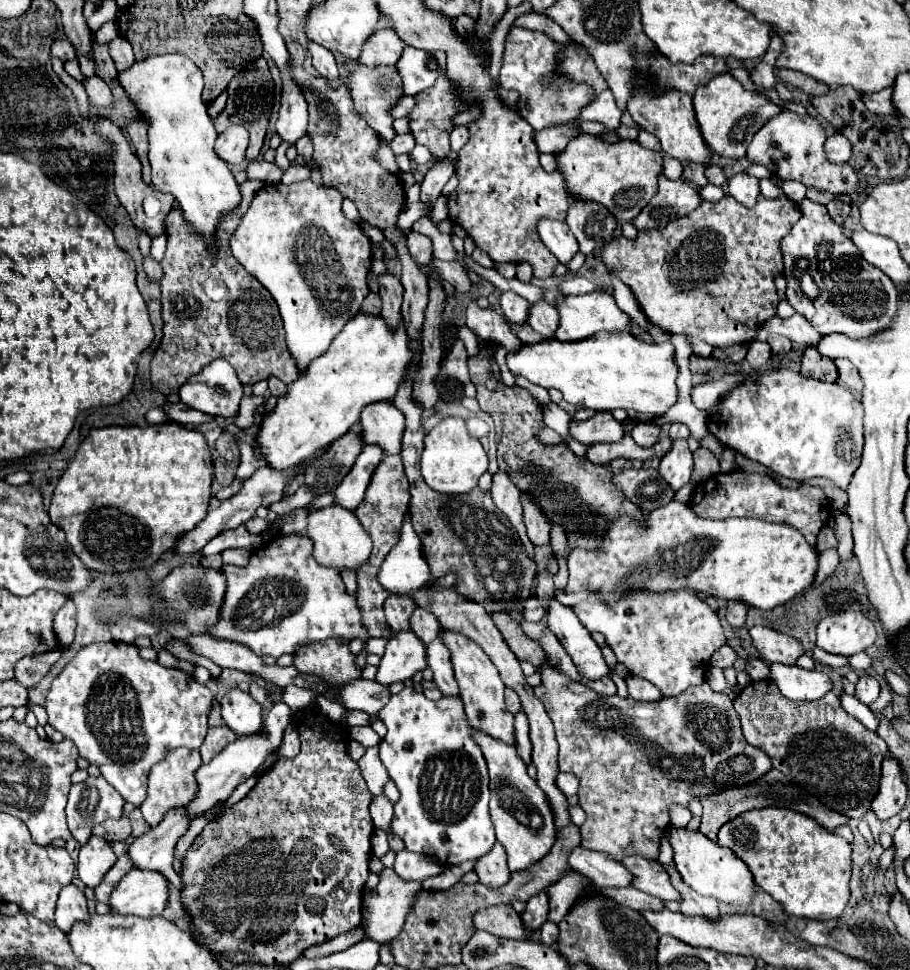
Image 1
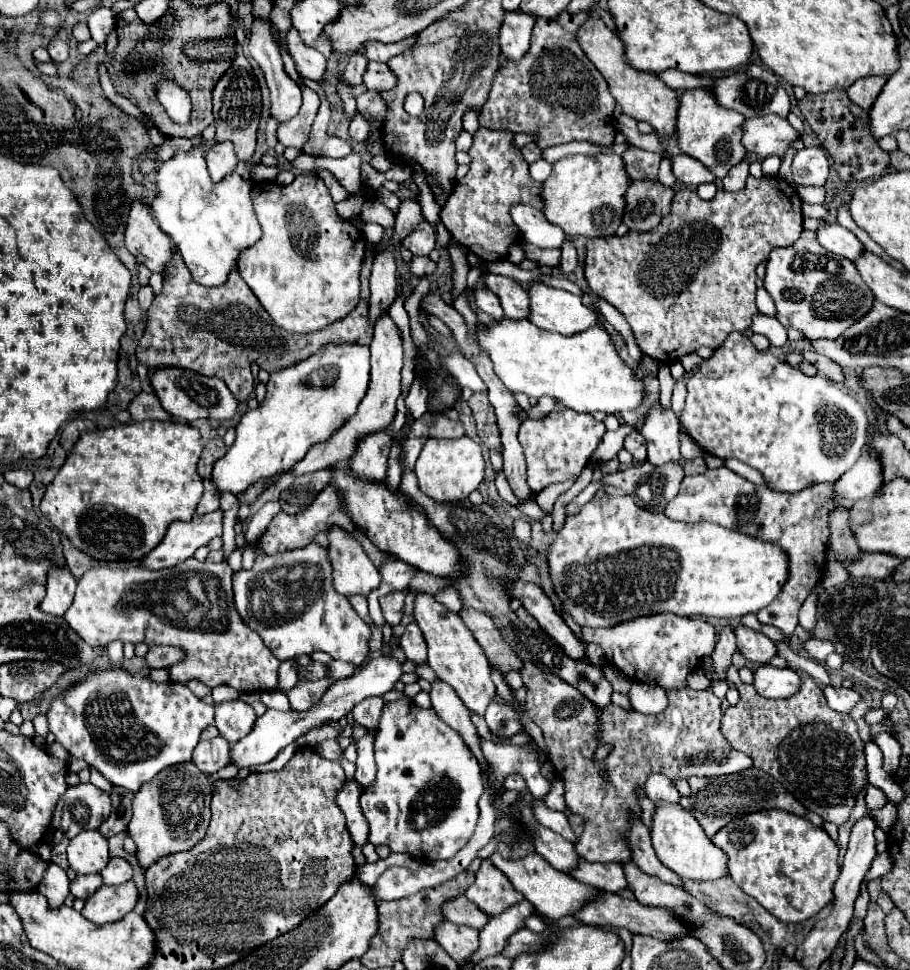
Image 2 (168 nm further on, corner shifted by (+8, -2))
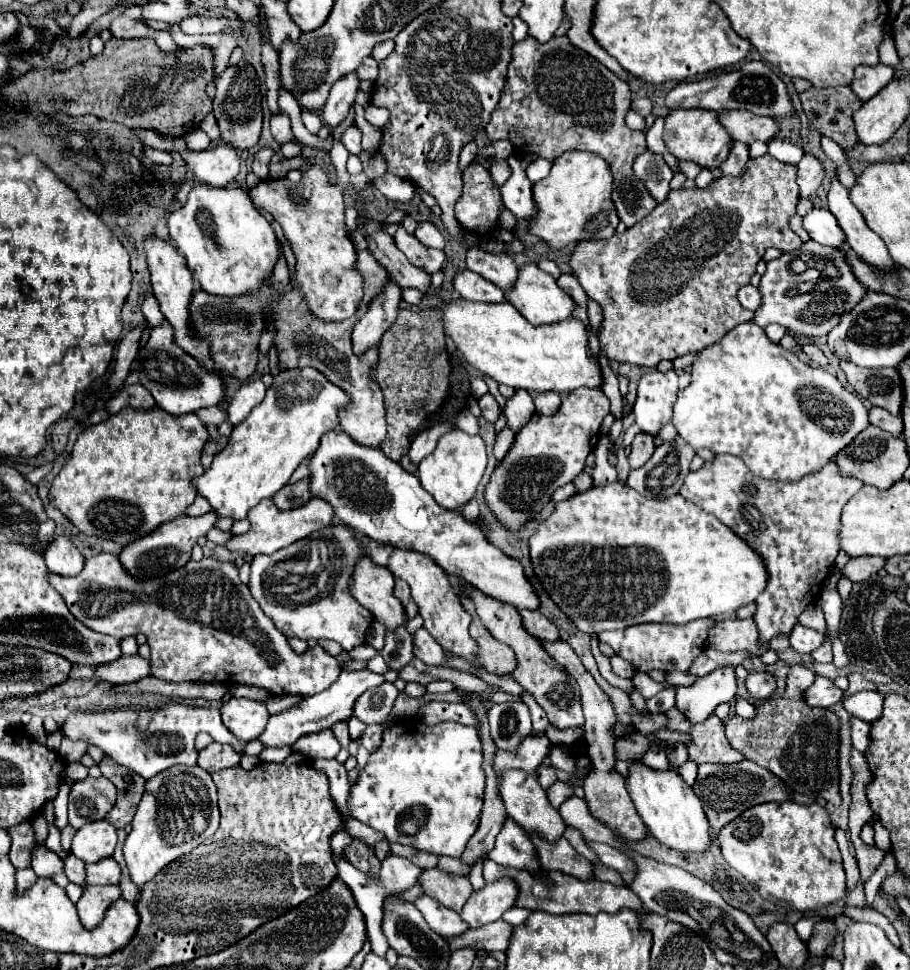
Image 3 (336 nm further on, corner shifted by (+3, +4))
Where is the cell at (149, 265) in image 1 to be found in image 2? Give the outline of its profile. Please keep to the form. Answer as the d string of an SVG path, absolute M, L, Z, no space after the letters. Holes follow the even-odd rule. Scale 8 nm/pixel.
M143 285L143 287L139 289L139 293L137 293L137 299L139 299L141 309L147 311L149 305L151 305L151 301L153 301L153 287L151 287L151 285Z

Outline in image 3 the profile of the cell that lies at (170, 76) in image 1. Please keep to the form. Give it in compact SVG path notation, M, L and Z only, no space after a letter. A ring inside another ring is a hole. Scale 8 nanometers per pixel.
M196 185L186 205L168 217L170 239L184 255L186 265L202 291L222 297L238 297L256 293L274 273L274 265L280 259L280 243L270 223L256 211L242 185L214 189L208 185ZM199 220L211 220L209 229Z

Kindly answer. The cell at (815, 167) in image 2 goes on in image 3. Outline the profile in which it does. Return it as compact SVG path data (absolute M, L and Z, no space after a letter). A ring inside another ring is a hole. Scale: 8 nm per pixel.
M804 155L802 161L798 163L798 175L796 175L800 197L810 197L820 187L822 179L824 179L822 163L812 155Z

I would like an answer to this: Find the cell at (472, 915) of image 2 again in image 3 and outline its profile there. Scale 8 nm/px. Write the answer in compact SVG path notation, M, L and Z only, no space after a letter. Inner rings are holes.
M438 867L422 869L418 883L424 893L438 899L444 907L460 913L468 899L468 877L442 871Z

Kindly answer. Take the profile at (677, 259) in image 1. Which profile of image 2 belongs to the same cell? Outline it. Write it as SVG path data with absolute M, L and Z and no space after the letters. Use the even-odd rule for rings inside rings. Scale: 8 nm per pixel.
M749 177L743 193L717 191L711 201L701 199L693 189L681 189L675 195L671 213L653 231L629 231L623 237L589 239L585 279L599 297L625 315L641 351L671 365L699 347L717 349L727 339L727 333L745 333L751 327L751 317L759 313L755 305L757 265L767 261L771 249L795 243L801 231L801 199L781 177Z

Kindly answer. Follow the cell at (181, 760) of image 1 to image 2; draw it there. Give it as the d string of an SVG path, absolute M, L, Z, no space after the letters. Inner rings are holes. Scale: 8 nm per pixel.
M191 761L171 765L161 771L153 781L147 781L133 799L133 817L129 821L129 835L137 843L137 857L143 867L151 867L159 857L187 851L199 843L209 825L209 805L213 789L207 779Z

